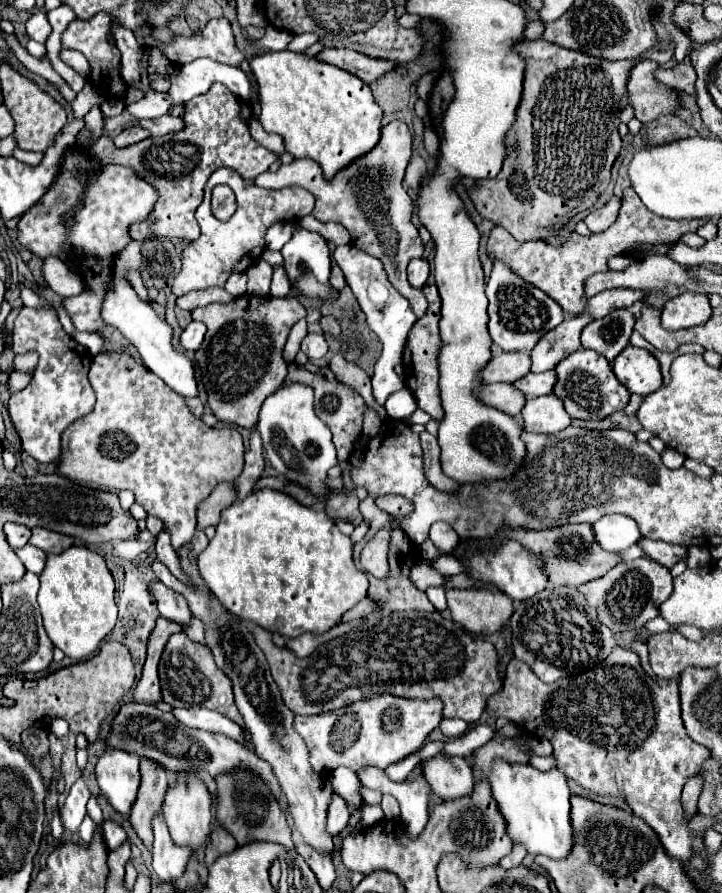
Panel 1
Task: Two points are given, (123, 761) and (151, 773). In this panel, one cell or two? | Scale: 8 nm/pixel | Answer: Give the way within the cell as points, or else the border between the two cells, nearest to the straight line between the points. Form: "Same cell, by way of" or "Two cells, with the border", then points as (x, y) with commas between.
Two cells, with the border (128, 818), (131, 812), (131, 807), (133, 807), (133, 803), (136, 801), (136, 796), (141, 782), (141, 774), (139, 771), (140, 758)

